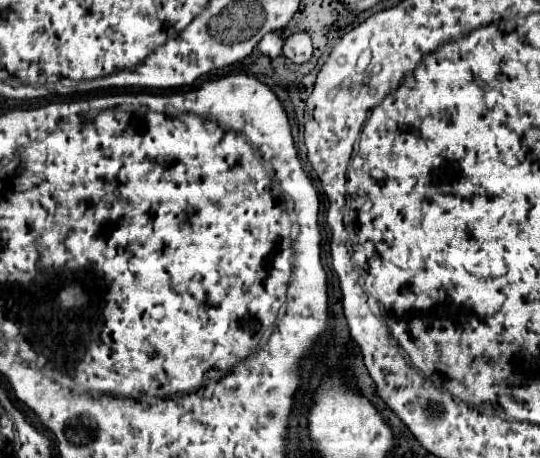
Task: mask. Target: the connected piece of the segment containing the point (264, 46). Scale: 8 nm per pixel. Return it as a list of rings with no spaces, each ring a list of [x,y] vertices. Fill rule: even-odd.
[[[275,32],[265,34],[263,40],[259,42],[259,50],[261,50],[265,56],[271,56],[271,58],[281,56],[281,50],[283,50],[283,40],[281,40],[281,36],[277,36]]]

